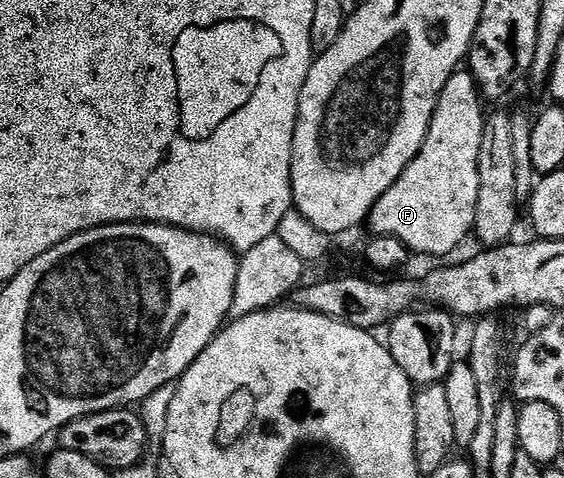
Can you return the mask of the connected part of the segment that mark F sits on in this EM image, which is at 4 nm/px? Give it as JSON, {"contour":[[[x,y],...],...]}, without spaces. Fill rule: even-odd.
{"contour":[[[457,71],[449,83],[445,83],[445,91],[441,91],[441,99],[437,99],[437,111],[433,111],[431,126],[421,151],[411,160],[409,167],[401,171],[397,183],[393,183],[393,187],[389,187],[389,191],[385,191],[385,195],[381,195],[373,207],[369,226],[374,236],[401,239],[412,254],[424,253],[427,257],[443,259],[461,239],[473,233],[479,190],[477,155],[481,155],[481,135],[485,131],[483,105],[485,98],[470,71]]]}

